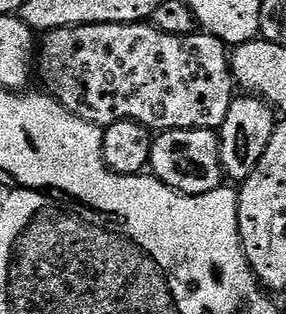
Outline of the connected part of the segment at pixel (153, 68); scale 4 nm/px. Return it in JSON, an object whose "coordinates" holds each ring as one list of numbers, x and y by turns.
{"coordinates":[[135,21,132,25,125,23,93,23,81,27,61,27,50,29,48,33,42,34,37,45,37,77,43,80,42,88,46,90,55,100,61,102,73,115,77,115,93,124,106,127,118,121,136,121,152,131,164,129,214,129,220,130,225,123,225,117,229,114,229,107,237,93,234,77,231,75,231,59,228,46,221,39,217,39,206,31,196,31,189,35,169,35,161,31,157,26]]}

